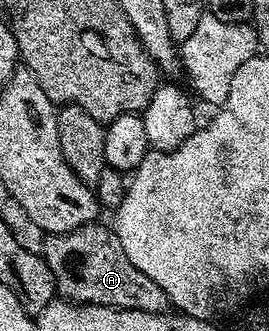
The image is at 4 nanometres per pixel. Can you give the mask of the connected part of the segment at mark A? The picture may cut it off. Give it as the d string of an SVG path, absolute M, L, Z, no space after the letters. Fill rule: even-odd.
M100 223L83 225L68 233L53 233L44 240L42 256L47 260L49 271L53 271L56 294L62 300L77 305L109 305L113 309L144 309L150 313L161 313L168 308L165 291L129 263L121 239L117 239L114 228L107 229Z

